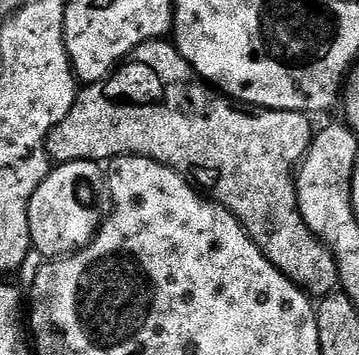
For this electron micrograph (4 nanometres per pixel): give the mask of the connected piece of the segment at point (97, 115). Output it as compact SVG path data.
M164 39L146 41L143 45L138 46L127 60L115 72L105 77L103 81L85 84L77 92L74 107L70 107L70 115L66 115L66 119L62 119L62 123L58 123L58 127L54 127L50 131L48 136L48 156L56 163L66 161L108 163L118 157L145 157L170 167L176 173L181 173L183 177L187 177L193 185L203 190L216 204L226 207L226 211L230 211L230 215L234 215L238 219L238 223L242 223L246 235L250 235L250 239L264 252L266 259L270 259L270 263L274 263L274 267L278 267L278 271L282 271L282 275L286 275L296 286L304 290L309 297L323 299L328 294L337 292L340 276L338 275L338 263L334 259L334 255L319 241L314 235L314 231L310 231L310 227L306 227L306 219L302 219L300 208L298 207L296 174L300 162L304 160L309 146L312 145L314 136L314 128L312 129L312 125L308 121L311 120L307 113L295 113L294 111L282 111L281 109L263 109L260 105L249 107L241 102L232 100L227 95L221 95L213 86L196 76L196 72L192 70L188 60L176 50L175 44L169 43Z

